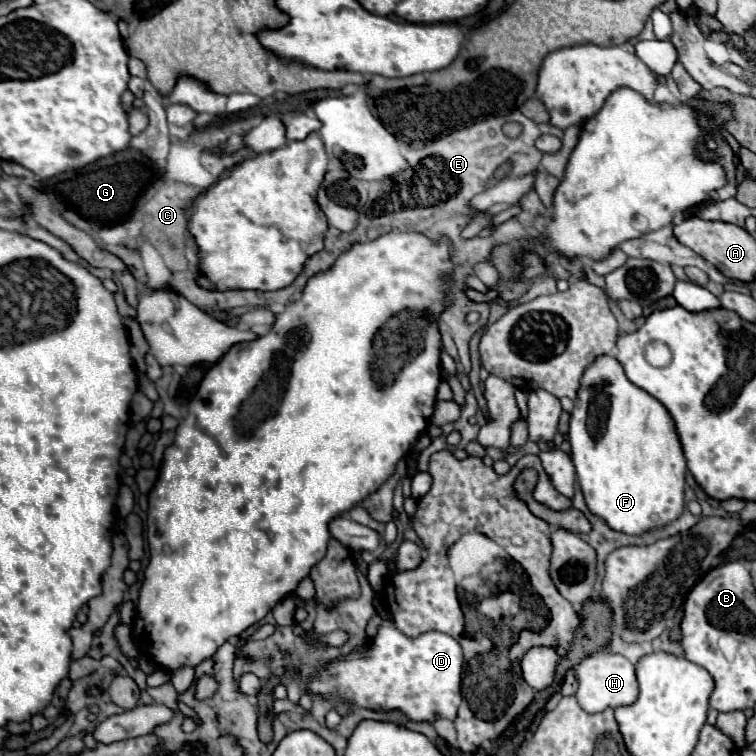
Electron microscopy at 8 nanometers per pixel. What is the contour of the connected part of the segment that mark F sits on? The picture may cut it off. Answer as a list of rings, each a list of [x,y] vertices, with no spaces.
[[[602,354],[584,370],[572,408],[568,442],[572,446],[572,462],[586,504],[590,512],[604,518],[610,528],[626,534],[644,534],[680,516],[684,508],[686,458],[674,420],[662,402],[626,378],[622,364],[614,356]]]

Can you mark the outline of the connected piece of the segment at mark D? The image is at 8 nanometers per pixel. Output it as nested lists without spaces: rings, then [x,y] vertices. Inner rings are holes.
[[[382,624],[376,638],[364,646],[364,656],[350,654],[344,660],[332,662],[306,690],[326,698],[346,700],[336,708],[340,716],[346,716],[350,702],[354,702],[368,708],[400,708],[412,720],[434,722],[436,716],[454,720],[462,700],[462,662],[460,644],[448,634],[426,632],[418,638],[408,638],[392,624]]]

